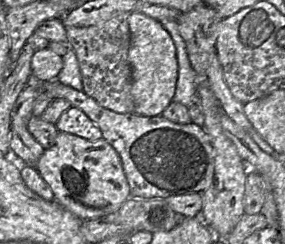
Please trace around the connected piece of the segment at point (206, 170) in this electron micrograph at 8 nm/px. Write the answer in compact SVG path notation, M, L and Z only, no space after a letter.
M58 79L52 81L44 81L43 82L43 89L44 93L49 94L53 100L57 98L65 99L69 101L72 106L77 107L78 109L82 110L102 131L102 138L106 140L119 154L124 173L126 175L129 187L130 187L130 198L132 199L150 199L150 198L167 198L169 196L175 195L185 195L185 194L192 194L197 192L204 192L208 186L210 185L213 175L214 175L214 168L215 168L215 161L216 161L216 152L215 147L213 145L213 138L204 130L203 126L198 126L196 124L189 123L189 124L179 124L172 122L162 115L158 116L140 116L135 113L132 114L125 114L125 113L118 113L107 108L101 106L96 100L89 97L86 93L82 90L76 90L70 86L62 84Z

